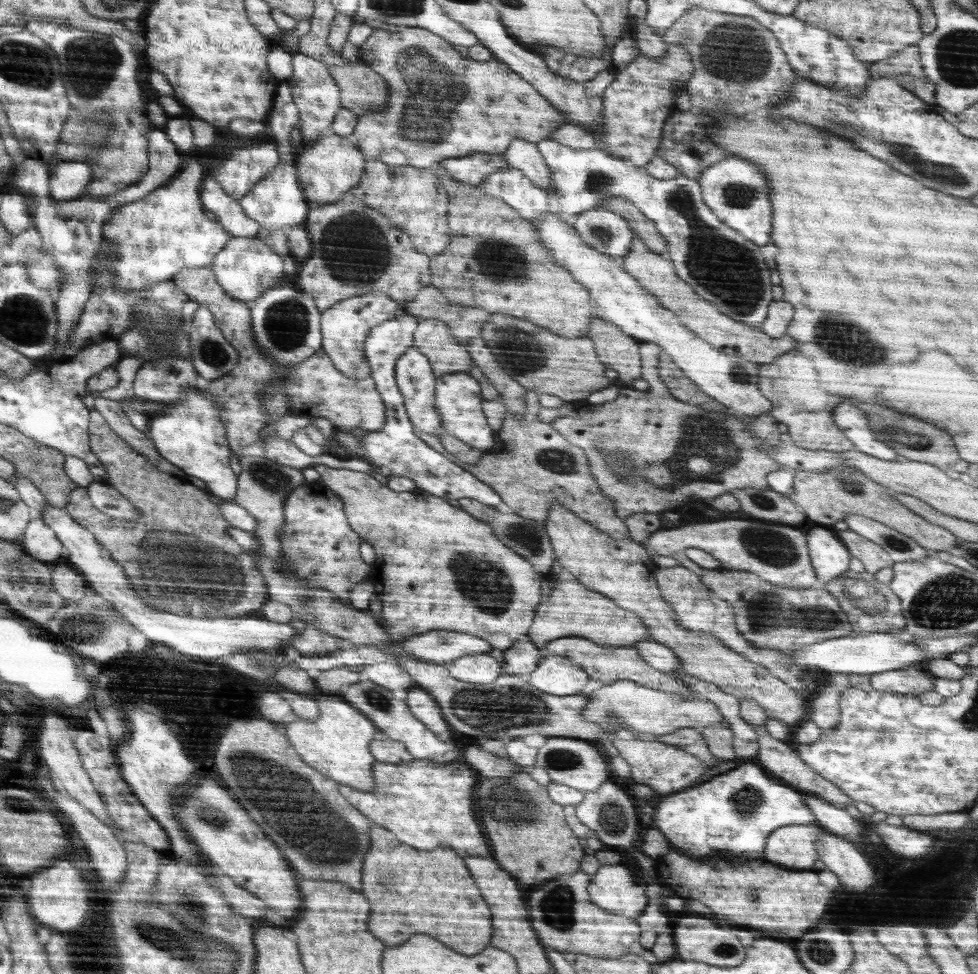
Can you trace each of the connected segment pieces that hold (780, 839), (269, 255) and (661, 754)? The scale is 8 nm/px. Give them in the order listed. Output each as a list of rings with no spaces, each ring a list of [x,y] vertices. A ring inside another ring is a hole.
[[[817,824],[782,826],[768,836],[764,856],[786,869],[810,870],[819,859],[815,845],[822,840],[822,832]]]
[[[256,236],[250,238],[233,237],[228,246],[217,254],[213,270],[226,292],[248,306],[254,306],[256,299],[275,284],[286,277],[282,256],[276,254],[271,247]]]
[[[617,735],[612,744],[618,754],[630,765],[631,784],[640,783],[652,787],[660,797],[678,793],[697,784],[700,776],[706,774],[711,768],[678,746],[664,744],[663,742],[645,740],[629,735]]]

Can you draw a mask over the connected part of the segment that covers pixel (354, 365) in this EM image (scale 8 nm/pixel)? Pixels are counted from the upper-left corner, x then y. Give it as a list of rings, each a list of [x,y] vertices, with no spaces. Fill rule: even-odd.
[[[383,292],[364,293],[347,300],[337,302],[322,312],[322,352],[331,358],[331,362],[348,378],[362,380],[371,376],[371,364],[368,364],[366,342],[376,326],[395,317],[399,303]]]

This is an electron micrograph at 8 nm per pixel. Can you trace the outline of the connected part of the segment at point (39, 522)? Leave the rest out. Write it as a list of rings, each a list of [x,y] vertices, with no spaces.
[[[33,518],[31,525],[20,542],[24,542],[26,550],[46,562],[60,560],[62,556],[67,556],[66,545],[60,540],[58,533],[44,519]]]

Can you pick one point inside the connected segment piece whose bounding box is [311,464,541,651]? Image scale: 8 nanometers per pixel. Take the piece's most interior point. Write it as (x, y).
(437, 567)

